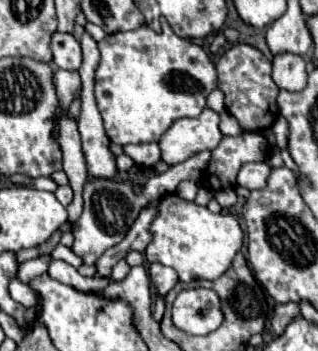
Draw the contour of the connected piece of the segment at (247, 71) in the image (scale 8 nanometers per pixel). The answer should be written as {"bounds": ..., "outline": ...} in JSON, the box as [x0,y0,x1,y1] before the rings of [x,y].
{"bounds":[217,42,279,132],"outline":[[[237,42],[217,60],[219,90],[225,94],[225,108],[239,120],[239,126],[247,132],[259,132],[273,126],[279,116],[277,84],[271,78],[271,62],[251,44]]]}

